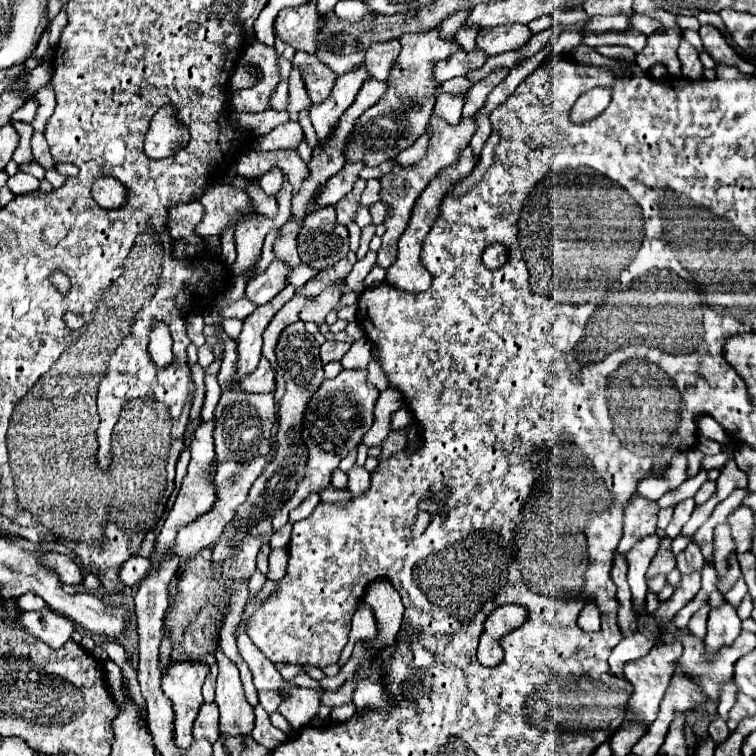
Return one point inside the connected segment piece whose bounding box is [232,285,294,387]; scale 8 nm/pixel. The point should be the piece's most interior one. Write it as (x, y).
(250, 340)

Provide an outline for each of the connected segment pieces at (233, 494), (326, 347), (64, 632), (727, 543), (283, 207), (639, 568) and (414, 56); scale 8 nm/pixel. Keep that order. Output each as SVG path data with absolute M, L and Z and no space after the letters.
M276 421L274 427L272 427L272 437L270 437L270 451L268 451L268 455L256 457L256 459L250 461L250 463L226 461L226 463L220 463L220 465L218 465L216 477L214 477L214 487L216 487L216 503L214 503L214 507L212 507L208 513L204 513L204 515L200 515L198 519L194 519L192 523L188 523L188 525L184 525L184 527L178 529L176 543L174 543L174 549L172 549L172 551L178 551L178 555L182 555L182 559L186 559L186 555L194 555L194 551L200 551L202 547L206 547L206 545L210 545L210 543L216 543L216 539L222 535L226 523L234 519L238 505L242 505L242 503L246 501L252 483L262 475L264 467L272 461L274 443L276 443L276 433L278 433L278 421Z
M326 341L320 345L320 359L322 363L330 361L340 361L342 355L350 349L350 343L340 343L340 341Z
M50 607L18 615L18 623L26 627L34 637L46 641L50 647L60 647L72 637L76 625L66 615L56 613Z
M718 525L714 529L714 567L718 575L724 575L728 565L726 559L734 553L734 541L730 539L728 525Z
M284 181L282 189L276 195L278 201L278 211L276 215L264 217L260 213L252 213L246 215L238 225L236 225L236 233L234 233L234 241L236 241L236 263L232 265L234 273L242 273L244 269L248 269L252 263L256 263L256 259L260 257L260 249L264 243L264 235L268 235L270 231L280 229L288 217L290 217L290 199L292 199L292 185L288 181Z
M654 533L654 535L648 535L646 539L642 539L640 543L636 543L634 549L630 549L626 555L628 557L628 583L632 589L634 607L644 603L644 595L648 591L644 575L648 571L652 557L658 551L658 545L660 545L660 537Z
M438 27L426 33L404 33L398 41L402 49L390 69L386 81L388 89L376 105L372 105L358 117L348 147L344 149L346 163L360 161L366 167L376 167L386 159L394 159L406 147L414 145L414 141L424 135L434 109L434 91L438 85L432 79L432 67L436 61L446 59L448 55L460 49L454 39L442 39Z

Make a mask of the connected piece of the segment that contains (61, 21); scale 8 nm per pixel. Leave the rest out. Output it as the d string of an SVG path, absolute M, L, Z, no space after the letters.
M64 9L50 21L50 47L54 47L54 43L58 43L58 35L62 33L62 27L66 27L66 13L64 13Z

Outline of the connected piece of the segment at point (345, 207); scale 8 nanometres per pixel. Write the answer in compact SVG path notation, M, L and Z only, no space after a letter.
M358 179L358 181L354 183L354 189L352 189L344 199L340 199L340 201L336 203L336 221L338 221L338 223L342 223L342 225L352 223L354 213L358 211L358 199L360 199L364 187L366 187L366 181L364 181L364 179Z

